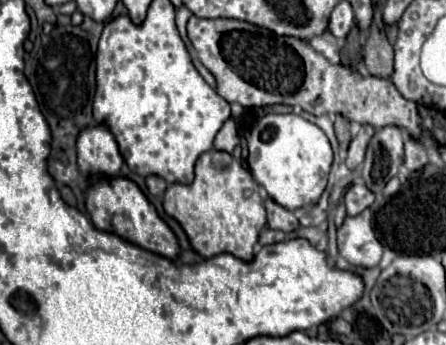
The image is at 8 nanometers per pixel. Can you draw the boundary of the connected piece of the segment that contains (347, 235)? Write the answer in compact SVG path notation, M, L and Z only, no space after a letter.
M370 209L356 217L346 217L344 225L338 229L338 249L340 255L356 267L372 269L382 261L382 245L372 231Z

